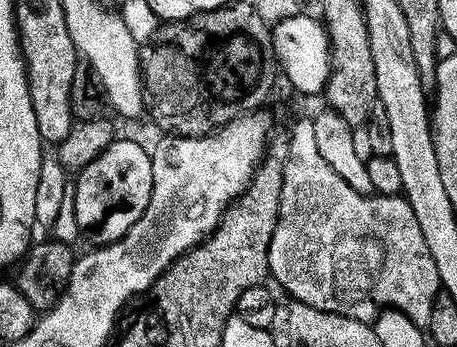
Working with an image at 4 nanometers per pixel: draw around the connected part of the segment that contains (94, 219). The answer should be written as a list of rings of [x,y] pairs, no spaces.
[[[115,138],[114,144],[92,165],[77,172],[78,184],[72,187],[76,205],[76,221],[79,232],[91,239],[91,244],[105,245],[115,243],[118,239],[140,221],[152,193],[151,152],[130,139]]]

